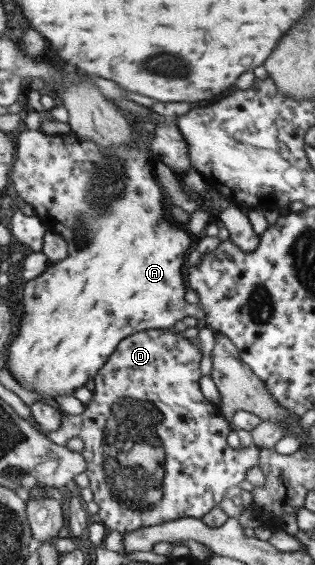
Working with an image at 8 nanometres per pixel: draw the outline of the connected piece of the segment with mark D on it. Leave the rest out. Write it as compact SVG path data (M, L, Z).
M153 329L141 331L140 333L131 334L121 342L119 348L111 357L108 358L104 368L94 378L94 390L92 398L86 404L85 411L79 415L67 415L63 417L63 423L57 430L46 432L45 435L51 442L64 446L68 439L73 436L79 437L84 441L84 450L81 453L87 460L86 474L89 480L89 487L93 492L93 500L99 506L99 512L95 519L99 520L107 529L117 530L121 534L143 529L155 525L163 525L166 522L177 520L185 517L203 519L207 513L210 513L217 505L223 502L225 494L229 488L241 484L248 477L248 472L255 466L260 466L261 452L255 445L248 448L235 449L227 444L227 436L231 432L231 424L227 416L219 405L209 402L199 386L201 380L201 360L203 354L200 345L197 342L191 342L189 338L177 334L173 329Z

